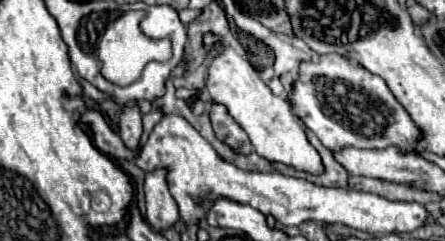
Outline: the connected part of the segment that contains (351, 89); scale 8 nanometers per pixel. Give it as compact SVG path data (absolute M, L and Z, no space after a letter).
M336 53L324 55L320 61L302 63L300 77L288 101L296 117L314 131L330 151L342 149L342 145L354 145L358 149L384 149L386 145L414 149L420 137L418 127L386 87L386 81Z

